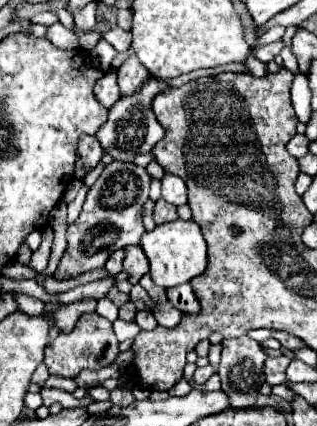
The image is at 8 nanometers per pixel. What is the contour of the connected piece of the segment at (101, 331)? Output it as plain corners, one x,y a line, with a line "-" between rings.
92,312
92,314
84,314
76,328
68,334
58,334
48,346
46,346
46,356
44,356
44,364
48,366
50,374
54,376
64,376
64,378
76,378
82,370
100,370
104,366
110,366
120,350
118,350
120,342
116,340
116,334
112,330
112,322
102,318
100,314

